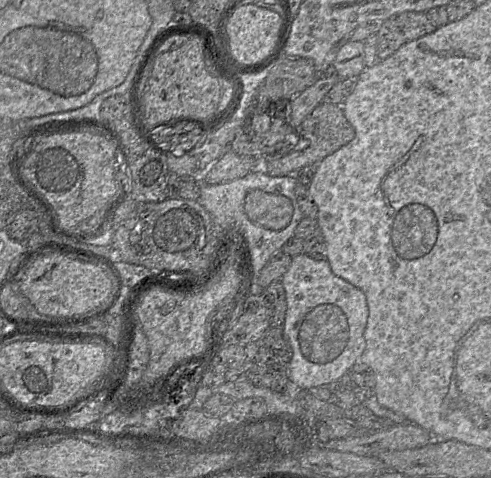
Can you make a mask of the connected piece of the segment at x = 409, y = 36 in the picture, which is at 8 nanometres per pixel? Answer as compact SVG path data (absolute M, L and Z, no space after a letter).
M403 12L381 22L377 32L377 58L384 60L402 45L432 33L437 26L426 12Z

